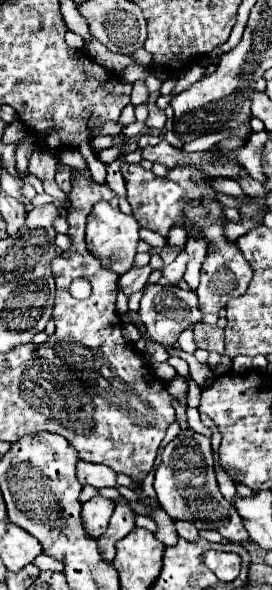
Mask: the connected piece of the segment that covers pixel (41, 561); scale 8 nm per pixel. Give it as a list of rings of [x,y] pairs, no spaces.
[[[39,554],[39,556],[33,560],[33,564],[35,564],[39,570],[53,570],[53,572],[61,572],[61,570],[63,570],[63,564],[57,562],[57,560],[53,560],[53,558],[49,558],[47,554]]]

